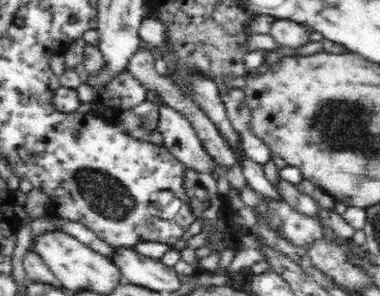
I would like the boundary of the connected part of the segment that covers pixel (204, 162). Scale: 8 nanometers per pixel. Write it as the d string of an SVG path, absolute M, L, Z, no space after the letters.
M152 89L144 91L144 98L157 110L157 130L164 138L163 146L186 165L198 170L212 172L216 162L203 148L191 122L172 108Z

